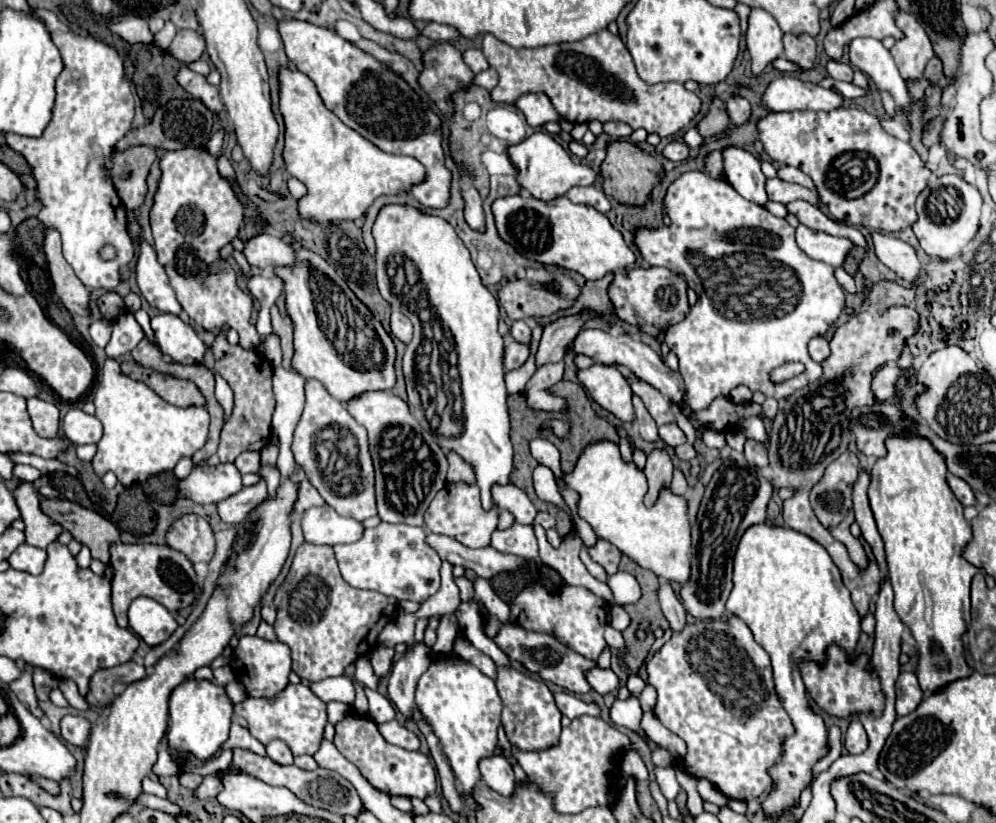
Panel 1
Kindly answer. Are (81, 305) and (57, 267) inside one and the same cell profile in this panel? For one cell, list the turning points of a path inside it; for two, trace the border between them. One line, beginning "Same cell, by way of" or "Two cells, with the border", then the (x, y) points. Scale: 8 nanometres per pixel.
Same cell, by way of (65, 289)

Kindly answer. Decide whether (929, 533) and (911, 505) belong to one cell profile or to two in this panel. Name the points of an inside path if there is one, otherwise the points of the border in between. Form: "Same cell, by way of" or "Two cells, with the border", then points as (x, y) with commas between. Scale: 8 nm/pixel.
Same cell, by way of (920, 531)

